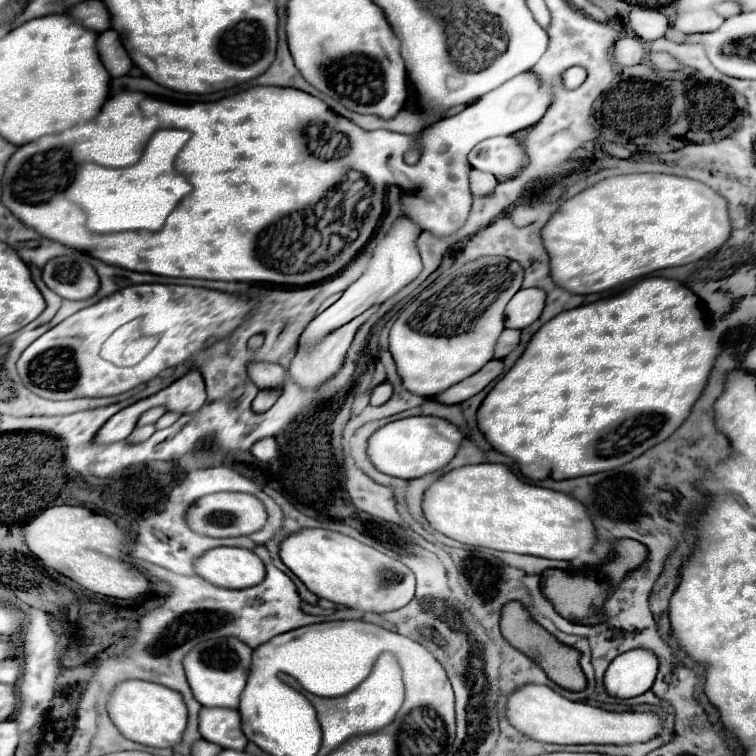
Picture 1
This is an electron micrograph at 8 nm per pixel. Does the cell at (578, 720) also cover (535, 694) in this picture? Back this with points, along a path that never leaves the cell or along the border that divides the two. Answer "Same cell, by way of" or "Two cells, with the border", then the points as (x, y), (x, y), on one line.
Same cell, by way of (558, 704)

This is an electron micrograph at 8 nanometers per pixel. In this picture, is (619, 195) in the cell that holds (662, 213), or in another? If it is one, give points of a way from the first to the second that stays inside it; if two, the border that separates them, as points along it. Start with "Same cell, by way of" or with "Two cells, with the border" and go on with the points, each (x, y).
Same cell, by way of (665, 203)

